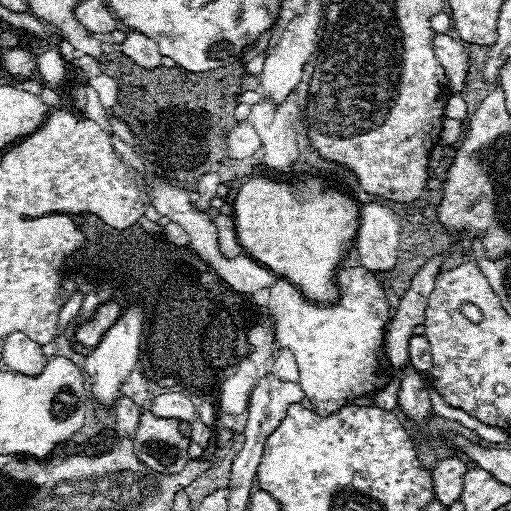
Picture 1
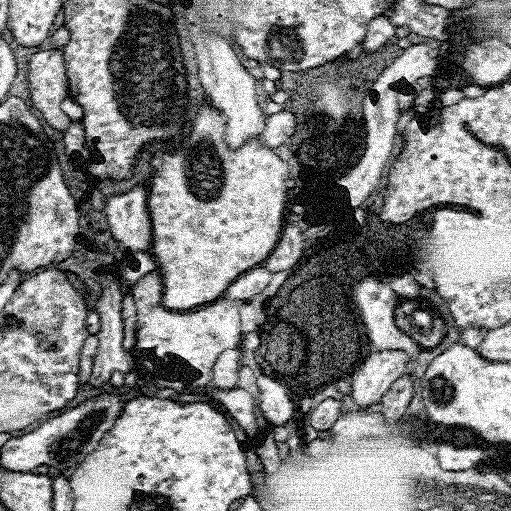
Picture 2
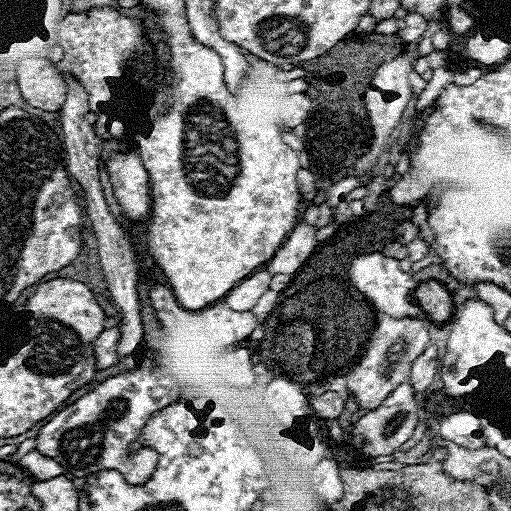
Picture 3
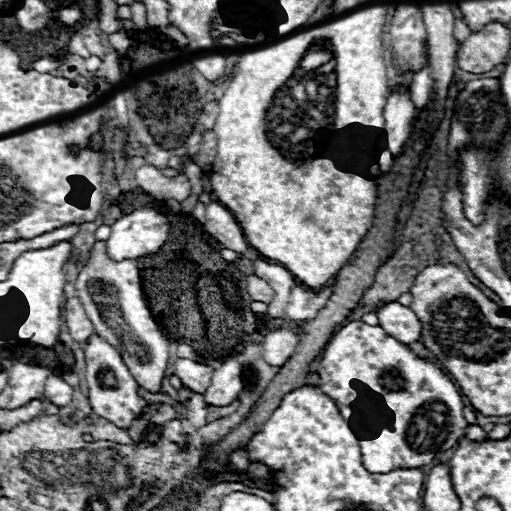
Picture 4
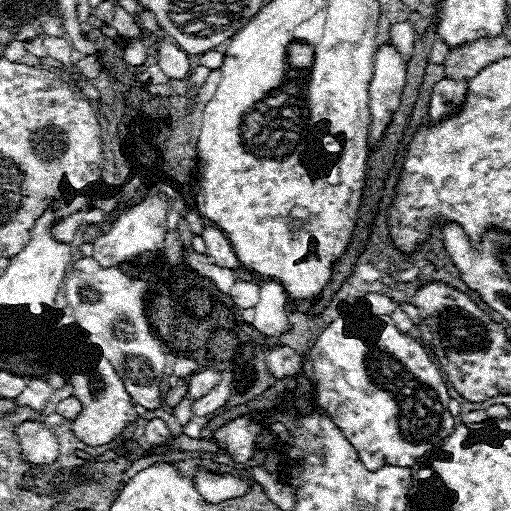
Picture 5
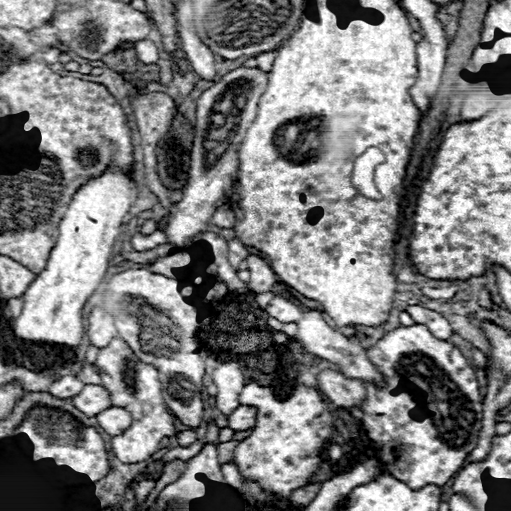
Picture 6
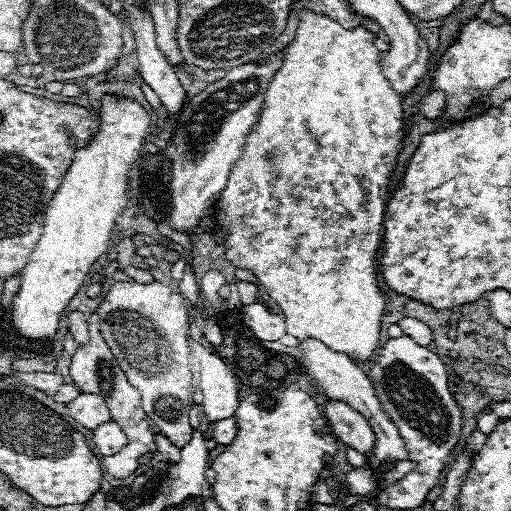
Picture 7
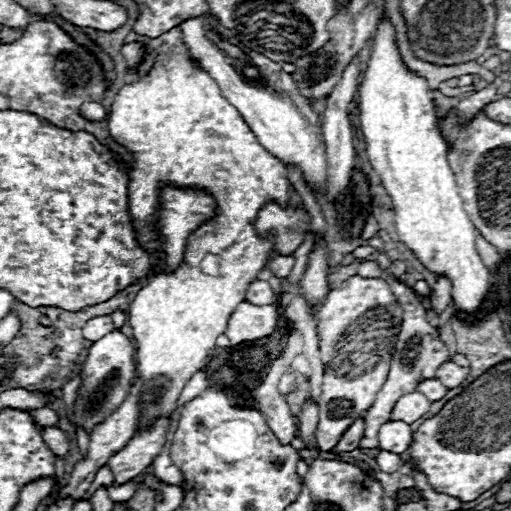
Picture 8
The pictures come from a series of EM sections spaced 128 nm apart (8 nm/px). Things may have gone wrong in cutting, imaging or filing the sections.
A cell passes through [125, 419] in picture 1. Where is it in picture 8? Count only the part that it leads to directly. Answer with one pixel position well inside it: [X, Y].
[440, 295]

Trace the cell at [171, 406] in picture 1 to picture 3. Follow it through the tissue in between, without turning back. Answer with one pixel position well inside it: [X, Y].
[329, 406]

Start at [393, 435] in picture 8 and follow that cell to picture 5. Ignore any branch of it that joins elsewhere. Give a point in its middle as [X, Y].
[70, 409]

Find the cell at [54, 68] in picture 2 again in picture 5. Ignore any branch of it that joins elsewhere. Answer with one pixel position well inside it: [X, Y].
[463, 63]

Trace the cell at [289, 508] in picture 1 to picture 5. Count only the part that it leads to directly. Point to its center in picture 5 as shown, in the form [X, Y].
[334, 497]

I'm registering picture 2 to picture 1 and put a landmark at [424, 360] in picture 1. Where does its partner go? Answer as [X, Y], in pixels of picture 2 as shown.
[86, 360]

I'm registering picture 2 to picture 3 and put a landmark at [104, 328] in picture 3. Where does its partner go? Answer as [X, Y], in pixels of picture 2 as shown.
[93, 329]

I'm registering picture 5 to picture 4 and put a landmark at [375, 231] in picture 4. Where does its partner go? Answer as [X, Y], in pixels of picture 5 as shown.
[361, 231]

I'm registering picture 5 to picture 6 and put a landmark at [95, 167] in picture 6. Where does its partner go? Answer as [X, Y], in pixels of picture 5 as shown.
[58, 153]

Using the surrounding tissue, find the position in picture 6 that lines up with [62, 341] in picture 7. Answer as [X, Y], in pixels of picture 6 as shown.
[78, 323]

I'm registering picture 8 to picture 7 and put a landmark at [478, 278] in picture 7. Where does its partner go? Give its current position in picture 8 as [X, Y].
[32, 278]

